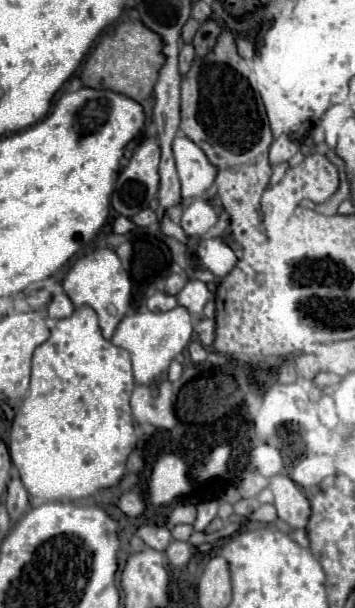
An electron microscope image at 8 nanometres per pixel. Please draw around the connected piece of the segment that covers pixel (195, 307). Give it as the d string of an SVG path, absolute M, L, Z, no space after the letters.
M192 280L190 284L186 284L186 288L182 288L182 292L176 296L178 304L184 306L194 318L202 314L202 308L210 298L212 298L212 292L200 280Z

